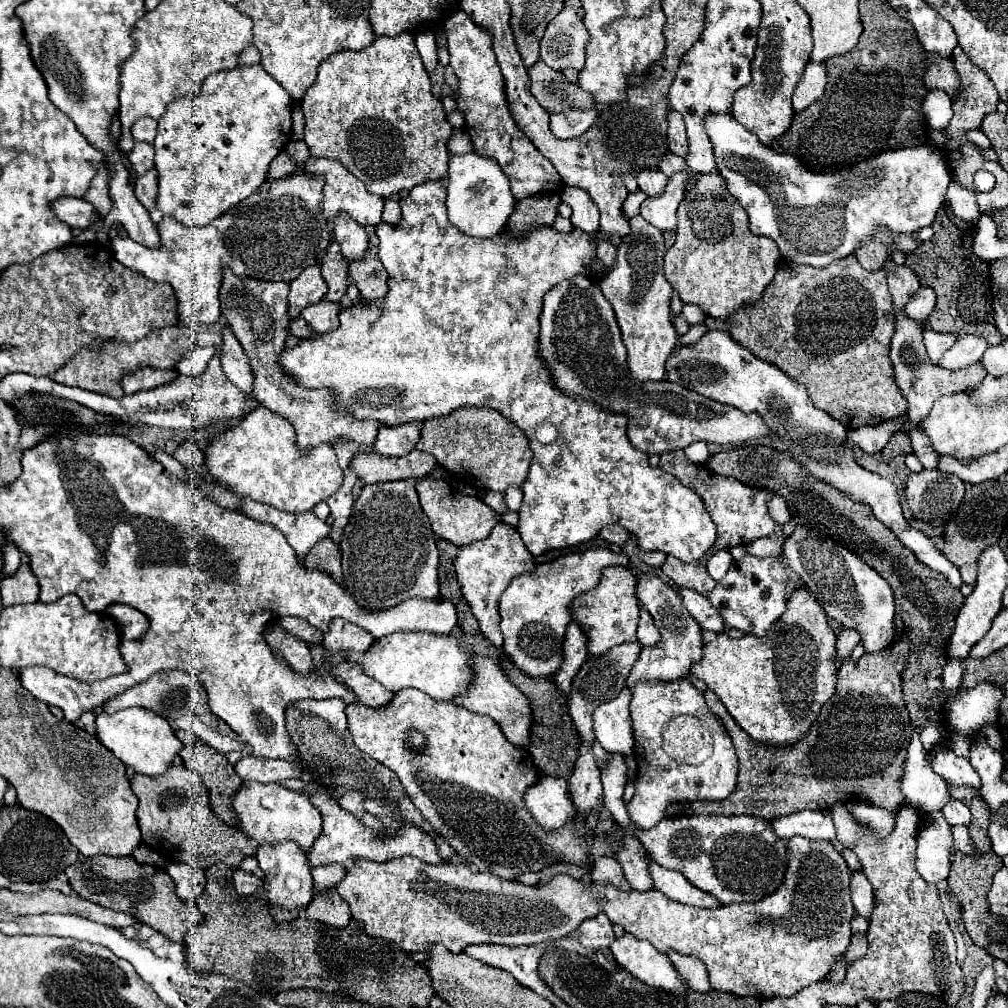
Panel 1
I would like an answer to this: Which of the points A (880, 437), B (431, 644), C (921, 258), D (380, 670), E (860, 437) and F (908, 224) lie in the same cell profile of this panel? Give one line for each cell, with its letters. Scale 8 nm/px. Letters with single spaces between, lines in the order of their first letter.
A E
B D
C
F

